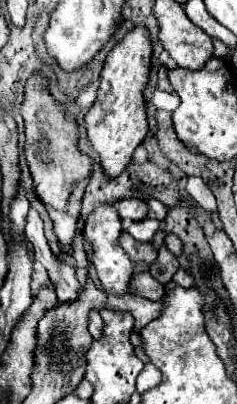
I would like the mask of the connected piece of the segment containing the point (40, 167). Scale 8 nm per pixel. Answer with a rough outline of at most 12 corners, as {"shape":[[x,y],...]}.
{"shape":[[32,75],[22,117],[34,191],[62,245],[76,229],[76,187],[92,159],[76,121]]}

